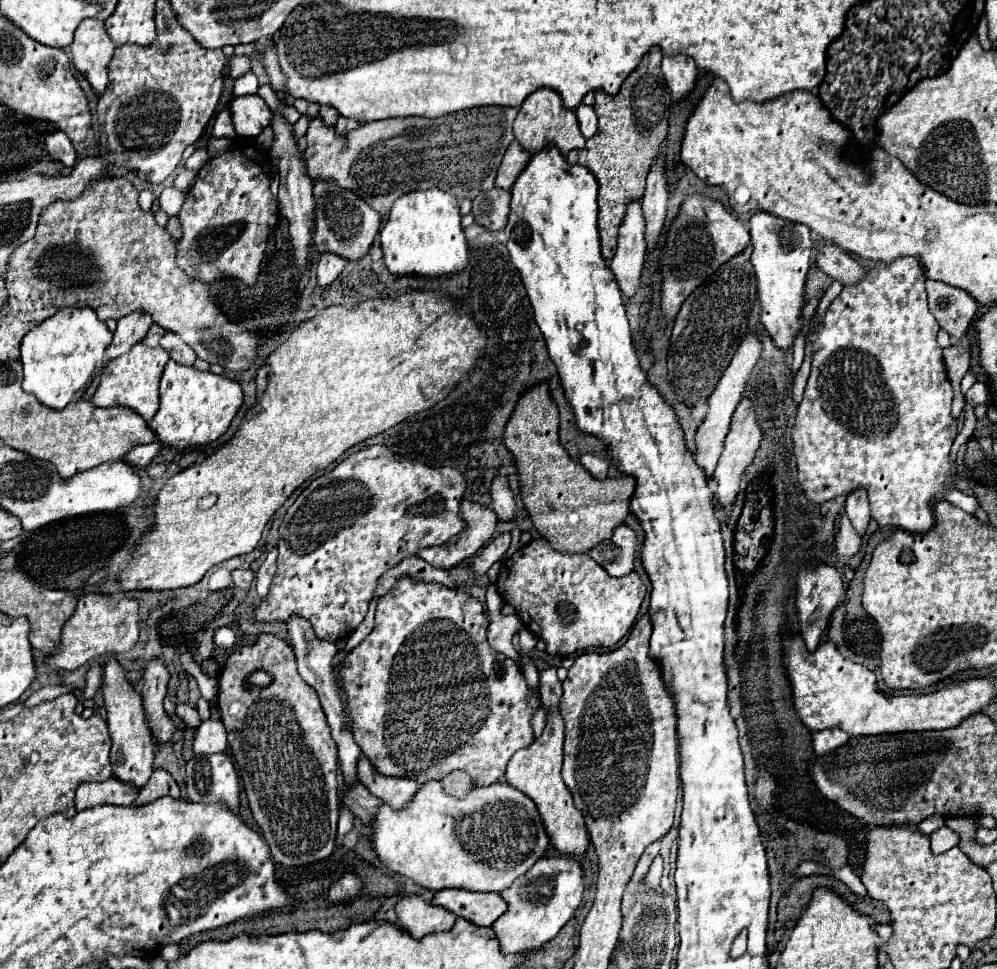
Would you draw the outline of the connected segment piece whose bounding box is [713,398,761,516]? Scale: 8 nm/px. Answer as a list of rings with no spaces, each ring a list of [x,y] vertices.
[[[743,398],[733,414],[733,420],[731,420],[731,430],[725,438],[725,448],[719,456],[719,462],[717,462],[717,468],[713,472],[713,480],[717,482],[717,498],[723,506],[727,506],[727,516],[729,516],[729,510],[731,510],[731,504],[739,492],[739,480],[743,476],[743,470],[751,464],[757,448],[759,448],[759,440],[761,440],[761,428],[759,428],[759,422],[757,422],[757,416],[755,416],[755,408],[753,408],[753,402],[751,398]]]

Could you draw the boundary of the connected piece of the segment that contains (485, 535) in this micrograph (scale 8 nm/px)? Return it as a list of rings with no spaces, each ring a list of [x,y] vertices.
[[[463,500],[461,510],[463,510],[463,520],[467,522],[467,530],[463,530],[463,534],[451,538],[451,542],[443,546],[419,552],[419,556],[435,568],[449,570],[461,564],[465,558],[477,554],[495,534],[497,516],[489,506]]]

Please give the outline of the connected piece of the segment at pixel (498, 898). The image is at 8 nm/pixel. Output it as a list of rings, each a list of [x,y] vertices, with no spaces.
[[[441,890],[435,894],[433,902],[477,926],[491,926],[509,908],[503,896],[495,892],[483,894],[469,890]]]

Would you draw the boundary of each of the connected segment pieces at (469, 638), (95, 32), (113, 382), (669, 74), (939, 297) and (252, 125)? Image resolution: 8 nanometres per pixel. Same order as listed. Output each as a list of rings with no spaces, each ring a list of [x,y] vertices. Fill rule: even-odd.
[[[401,578],[401,582],[397,582],[395,590],[391,590],[389,594],[385,594],[381,598],[381,602],[377,606],[377,614],[375,614],[373,632],[347,654],[347,658],[341,664],[341,674],[339,674],[343,692],[345,692],[345,704],[347,704],[347,710],[351,716],[351,728],[355,734],[355,742],[363,748],[363,754],[369,758],[369,762],[375,764],[373,768],[379,774],[391,776],[391,778],[411,778],[419,784],[425,784],[429,780],[441,780],[455,770],[463,770],[475,780],[475,784],[489,786],[489,784],[497,782],[499,778],[503,778],[505,766],[511,760],[511,756],[517,750],[521,750],[533,742],[531,720],[541,706],[541,698],[537,692],[533,692],[527,686],[527,680],[525,680],[519,664],[515,660],[509,660],[507,656],[495,652],[487,644],[487,638],[485,638],[487,622],[489,622],[487,614],[483,612],[483,606],[477,598],[471,598],[465,592],[451,590],[443,584],[425,584],[425,582],[411,582],[409,578]]]
[[[85,18],[75,30],[71,44],[73,64],[89,80],[97,96],[101,96],[107,88],[107,64],[113,58],[113,50],[115,44],[107,36],[103,20]]]
[[[139,342],[131,352],[111,360],[105,366],[105,370],[101,374],[99,388],[93,394],[91,402],[95,406],[101,406],[101,408],[127,406],[127,408],[139,412],[149,422],[159,408],[159,378],[161,378],[161,372],[165,368],[167,360],[169,360],[169,354],[165,348],[161,348],[161,346],[151,348],[145,342]]]
[[[665,54],[661,62],[661,70],[663,70],[665,82],[671,90],[673,100],[683,98],[693,88],[695,78],[697,78],[697,66],[685,54],[675,54],[675,56]]]
[[[927,280],[925,284],[931,314],[945,332],[949,332],[955,338],[961,338],[977,314],[979,302],[975,302],[975,298],[969,292],[953,288],[949,284],[935,280]]]
[[[257,94],[237,96],[229,104],[229,112],[233,118],[233,128],[239,136],[259,136],[265,126],[269,126],[271,110],[263,98]]]

